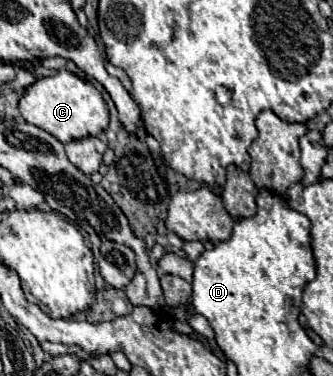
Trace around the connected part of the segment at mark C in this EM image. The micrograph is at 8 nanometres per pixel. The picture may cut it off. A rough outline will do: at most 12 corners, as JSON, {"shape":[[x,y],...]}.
{"shape":[[68,69],[26,87],[18,109],[62,143],[110,119],[94,83]]}

